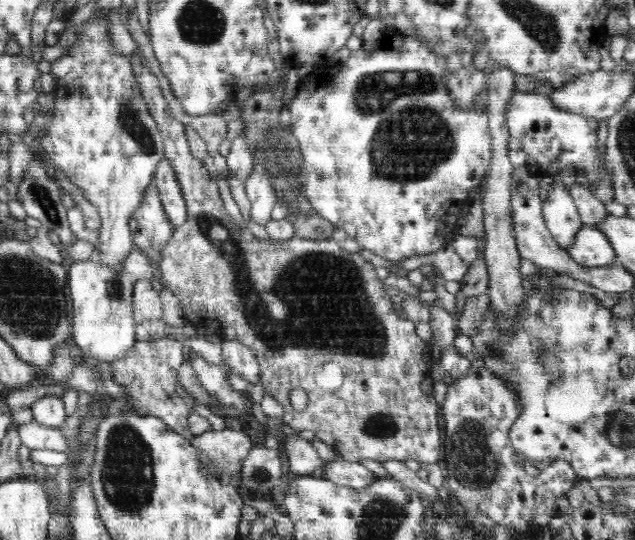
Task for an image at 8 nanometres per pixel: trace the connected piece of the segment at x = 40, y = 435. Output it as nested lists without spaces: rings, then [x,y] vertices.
[[[36,423],[22,424],[18,428],[21,444],[32,450],[52,450],[66,453],[69,443],[60,427],[50,427]]]

